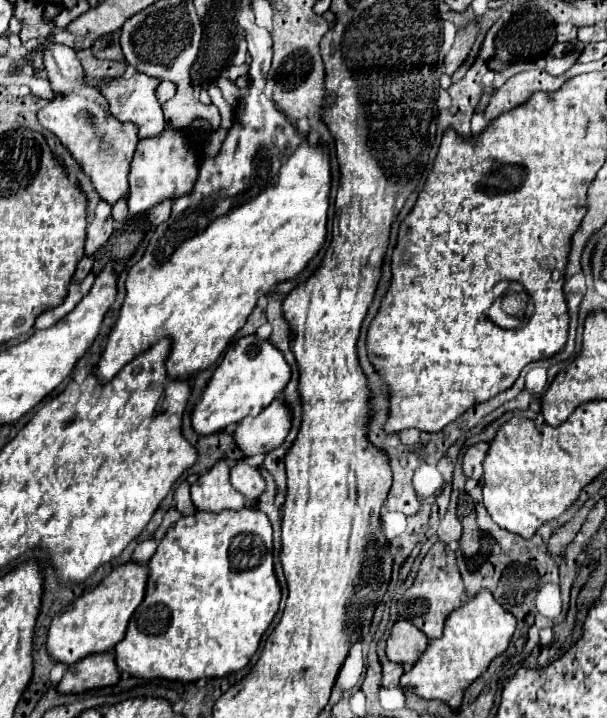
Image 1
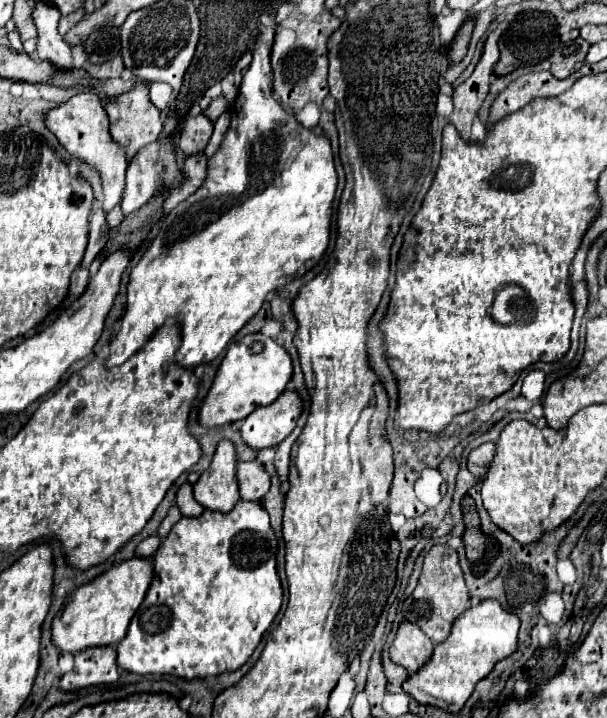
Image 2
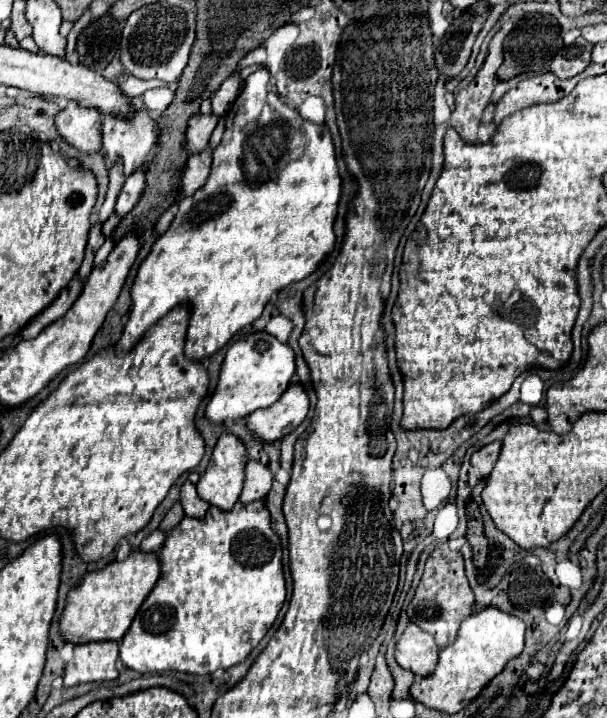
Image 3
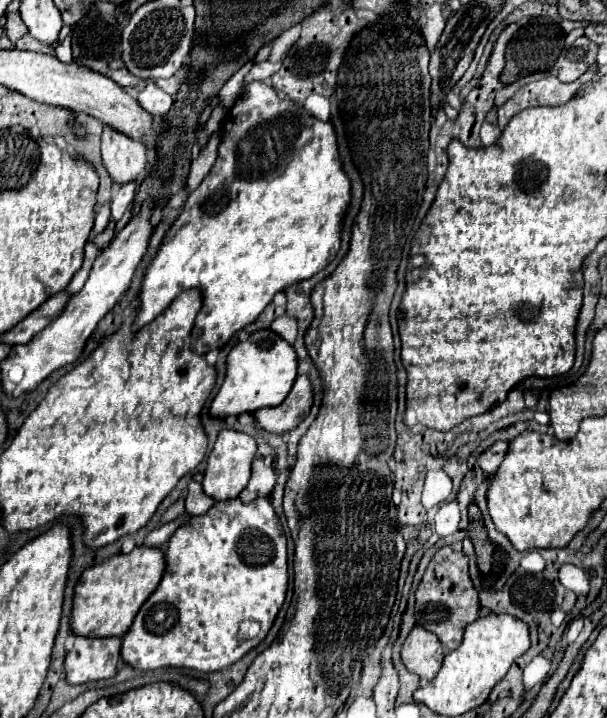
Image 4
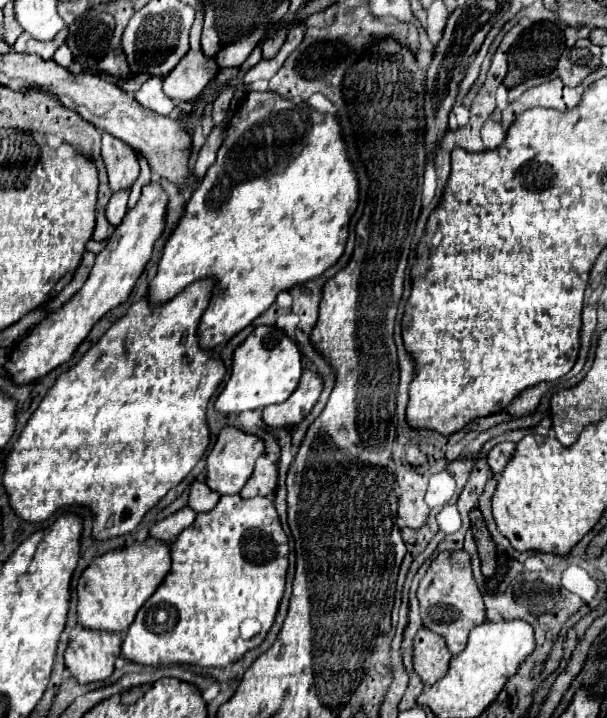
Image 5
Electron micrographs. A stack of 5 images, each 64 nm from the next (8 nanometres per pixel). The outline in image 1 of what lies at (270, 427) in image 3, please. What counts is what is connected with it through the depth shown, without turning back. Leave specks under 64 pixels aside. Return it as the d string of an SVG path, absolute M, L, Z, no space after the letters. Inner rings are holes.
M276 398L258 416L244 418L234 430L234 442L250 458L278 448L290 430L290 410L284 398Z

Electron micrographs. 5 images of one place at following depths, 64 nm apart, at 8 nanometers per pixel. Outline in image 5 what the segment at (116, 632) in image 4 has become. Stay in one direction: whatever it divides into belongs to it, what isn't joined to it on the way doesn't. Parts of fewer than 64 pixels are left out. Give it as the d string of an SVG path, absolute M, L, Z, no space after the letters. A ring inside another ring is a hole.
M138 540L128 548L106 552L96 558L78 580L78 624L86 630L124 634L140 606L154 594L170 572L170 548L160 540Z

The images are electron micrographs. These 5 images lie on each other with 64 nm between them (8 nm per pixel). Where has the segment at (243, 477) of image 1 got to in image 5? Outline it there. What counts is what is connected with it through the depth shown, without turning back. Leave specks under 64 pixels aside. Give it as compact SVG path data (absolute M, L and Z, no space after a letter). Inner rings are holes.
M260 456L256 460L256 468L248 484L240 490L240 496L244 500L254 498L254 496L272 496L276 490L276 480L278 480L278 468L274 462L270 462L266 456Z

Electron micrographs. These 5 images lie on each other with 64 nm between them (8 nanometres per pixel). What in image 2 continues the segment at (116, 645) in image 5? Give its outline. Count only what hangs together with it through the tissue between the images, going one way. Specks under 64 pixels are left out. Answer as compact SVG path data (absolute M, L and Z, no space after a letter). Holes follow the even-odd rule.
M88 648L74 656L74 668L60 678L60 688L74 692L88 686L112 684L118 680L114 648Z

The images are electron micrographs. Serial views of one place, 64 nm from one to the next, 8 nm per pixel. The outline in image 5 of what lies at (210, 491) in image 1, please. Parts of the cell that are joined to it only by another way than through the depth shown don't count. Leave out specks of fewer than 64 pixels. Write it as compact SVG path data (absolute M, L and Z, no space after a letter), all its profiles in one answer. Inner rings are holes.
M224 428L218 434L218 440L214 444L214 448L208 454L208 468L206 468L206 486L214 492L218 492L220 496L224 494L238 494L242 490L242 486L248 482L254 462L256 458L264 452L264 442L254 436L254 434L246 434L240 428Z

